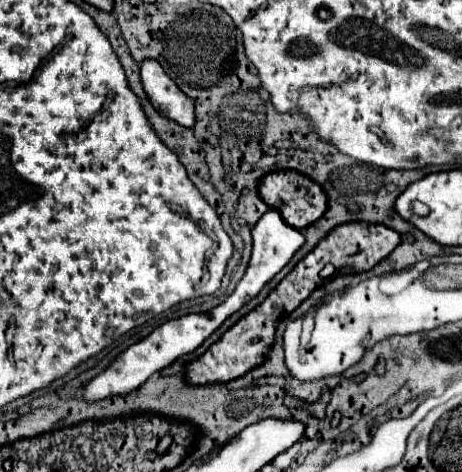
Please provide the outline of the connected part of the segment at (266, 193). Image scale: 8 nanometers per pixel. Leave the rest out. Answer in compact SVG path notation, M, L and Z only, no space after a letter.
M274 171L274 173L268 173L266 177L260 179L258 193L260 193L262 201L270 209L280 211L282 219L288 225L296 227L296 229L304 229L304 227L312 225L326 211L326 193L320 189L318 183L310 181L308 177L304 177L304 175L296 173L296 171Z

